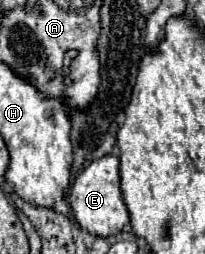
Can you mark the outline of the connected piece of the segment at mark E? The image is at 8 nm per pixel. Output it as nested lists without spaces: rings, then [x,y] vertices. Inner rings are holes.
[[[105,155],[93,161],[87,169],[83,169],[71,187],[69,205],[81,229],[97,237],[117,235],[129,223],[129,213],[127,213],[127,207],[123,203],[123,195],[119,189],[119,157]]]

